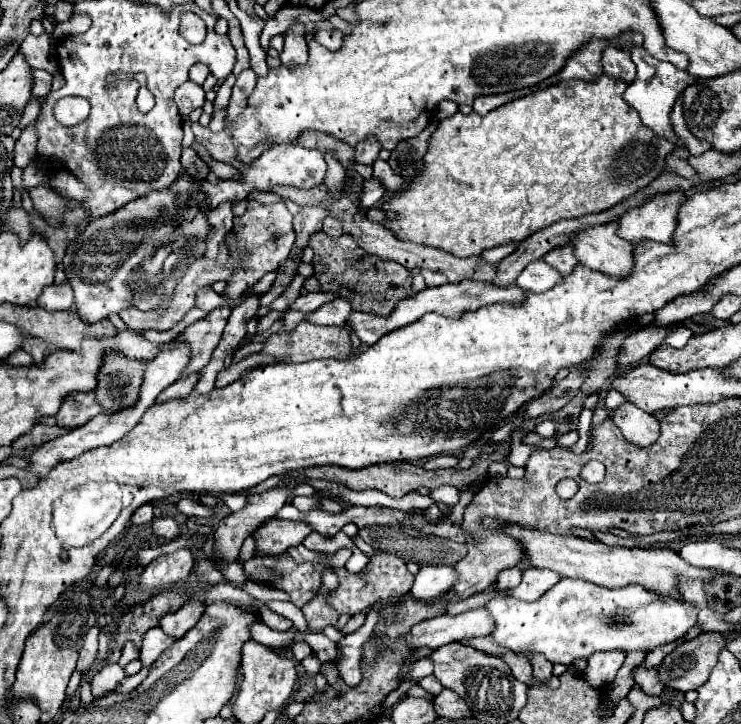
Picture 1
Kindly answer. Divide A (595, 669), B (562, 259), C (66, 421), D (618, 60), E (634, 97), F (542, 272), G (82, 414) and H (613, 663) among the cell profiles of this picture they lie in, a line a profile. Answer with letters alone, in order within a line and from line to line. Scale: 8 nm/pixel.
A H
B
C G
D
E
F

